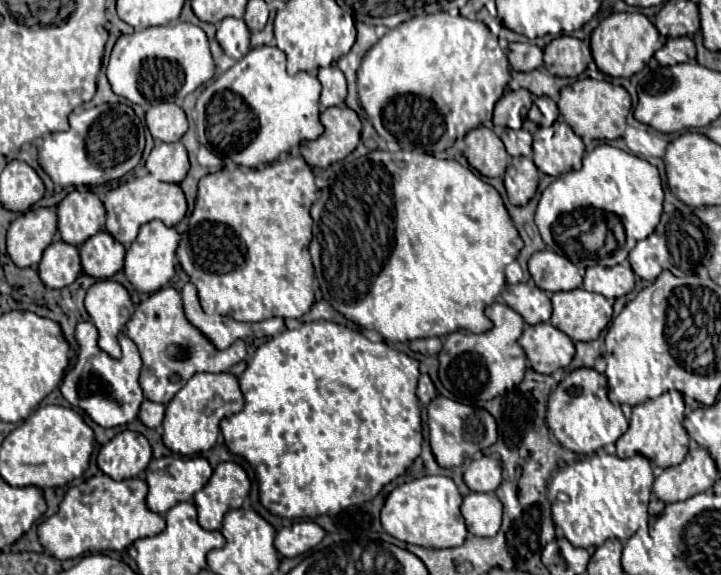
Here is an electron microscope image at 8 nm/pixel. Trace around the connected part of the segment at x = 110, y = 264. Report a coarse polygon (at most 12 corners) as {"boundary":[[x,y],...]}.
{"boundary":[[98,232],[80,248],[82,270],[112,278],[124,266],[124,246]]}

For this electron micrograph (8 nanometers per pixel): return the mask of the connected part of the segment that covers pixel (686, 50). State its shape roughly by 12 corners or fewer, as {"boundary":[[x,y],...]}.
{"boundary":[[688,36],[668,38],[654,54],[660,66],[696,58]]}

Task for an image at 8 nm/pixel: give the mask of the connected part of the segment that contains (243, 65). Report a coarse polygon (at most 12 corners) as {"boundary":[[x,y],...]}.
{"boundary":[[252,48],[196,110],[216,156],[256,168],[324,132],[320,82]]}

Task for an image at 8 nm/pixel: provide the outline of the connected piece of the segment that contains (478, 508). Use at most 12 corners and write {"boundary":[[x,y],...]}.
{"boundary":[[470,492],[462,516],[474,536],[494,536],[502,520],[496,494]]}

